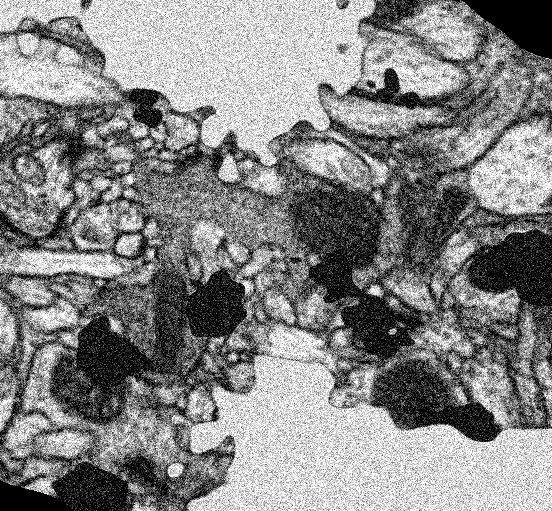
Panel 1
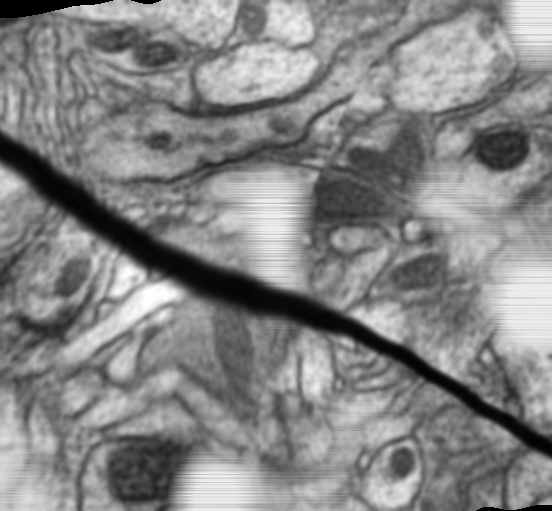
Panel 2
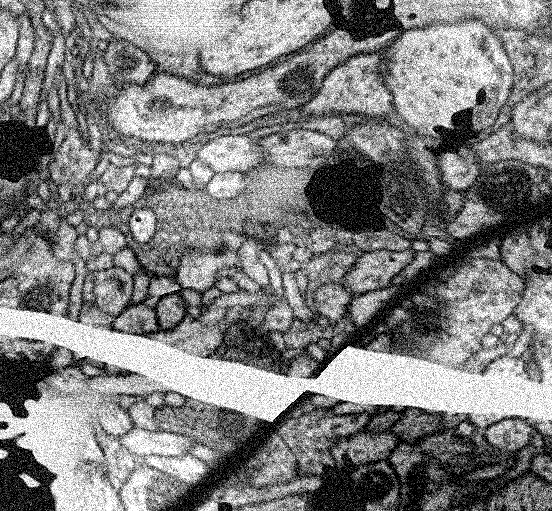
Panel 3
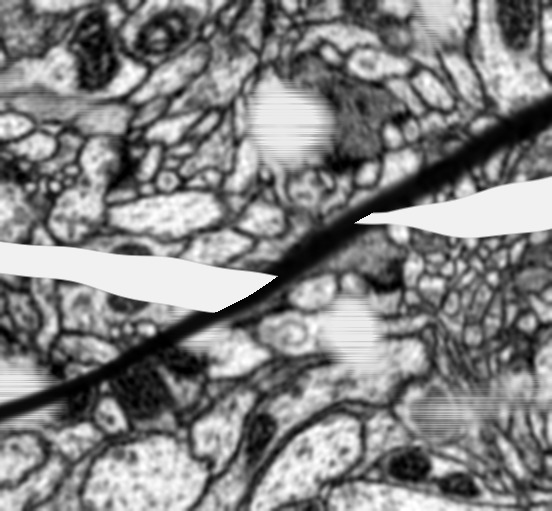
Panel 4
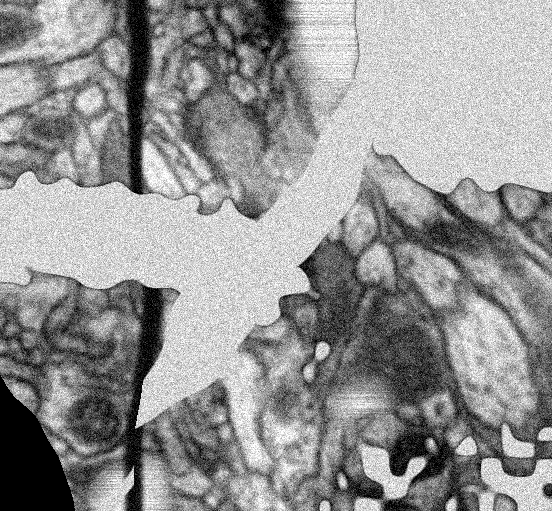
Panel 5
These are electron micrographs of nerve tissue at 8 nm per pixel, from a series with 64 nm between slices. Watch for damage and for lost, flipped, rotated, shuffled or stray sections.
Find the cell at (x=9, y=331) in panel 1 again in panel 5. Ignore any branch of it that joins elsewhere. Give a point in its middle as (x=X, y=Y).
(x=72, y=74)

